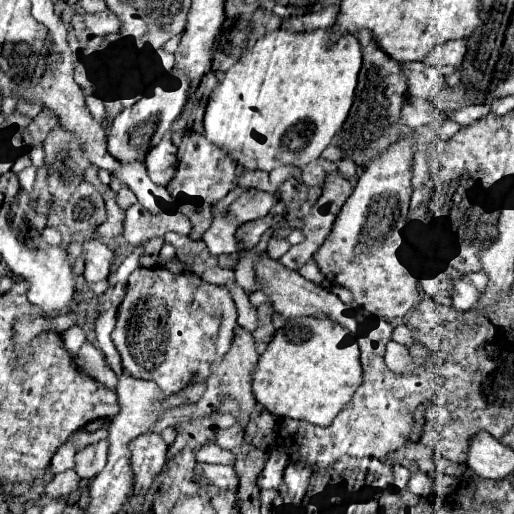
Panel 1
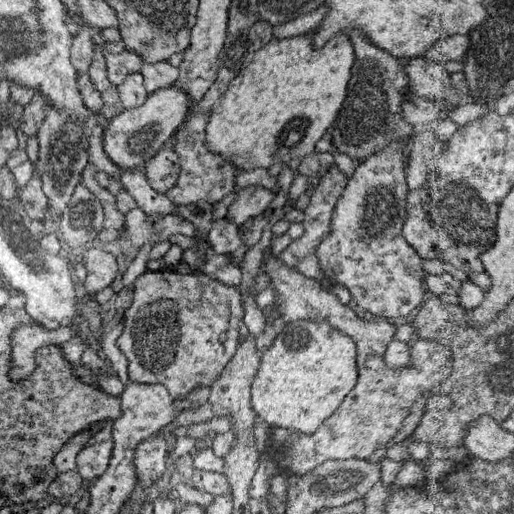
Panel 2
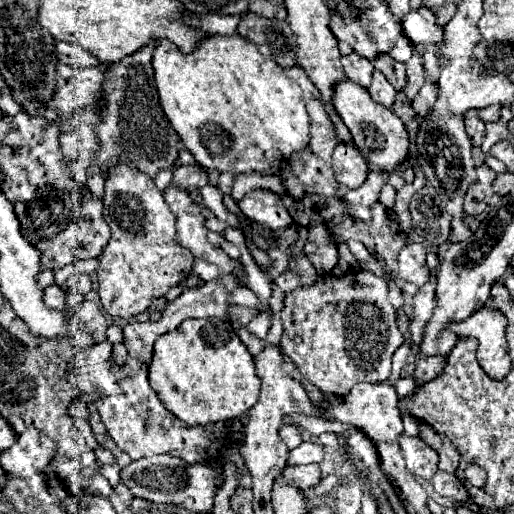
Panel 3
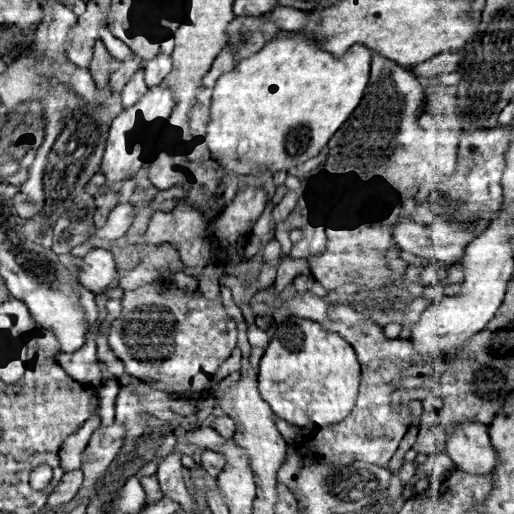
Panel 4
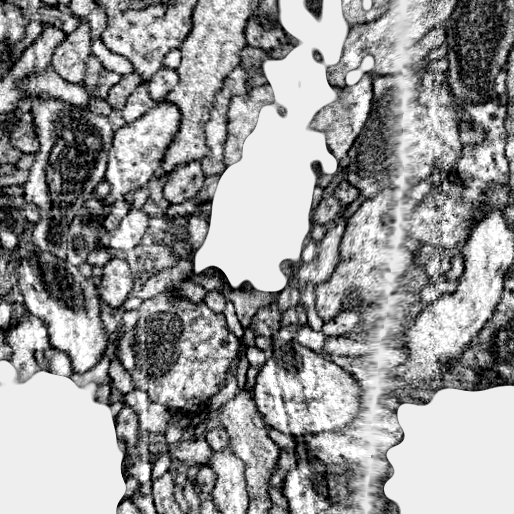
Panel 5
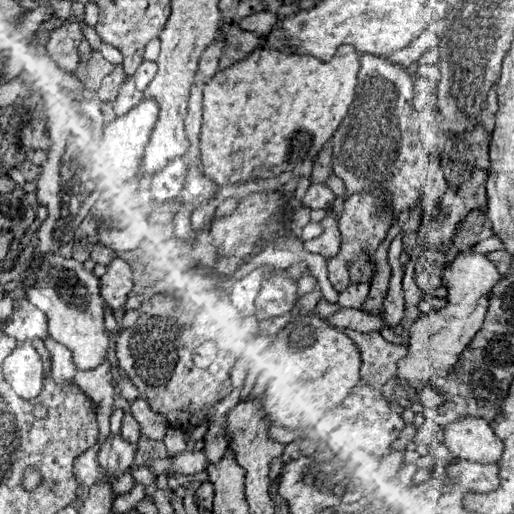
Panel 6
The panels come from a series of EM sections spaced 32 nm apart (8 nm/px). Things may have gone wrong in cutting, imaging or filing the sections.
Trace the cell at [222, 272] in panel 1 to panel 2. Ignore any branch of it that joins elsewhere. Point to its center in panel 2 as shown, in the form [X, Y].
[232, 276]

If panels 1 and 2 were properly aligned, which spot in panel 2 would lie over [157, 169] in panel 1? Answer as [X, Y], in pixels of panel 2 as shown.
[157, 176]

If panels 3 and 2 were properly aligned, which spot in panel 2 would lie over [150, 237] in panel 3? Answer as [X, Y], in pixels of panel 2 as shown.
[361, 231]

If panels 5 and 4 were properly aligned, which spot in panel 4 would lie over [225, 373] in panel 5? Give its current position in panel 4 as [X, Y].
[227, 362]

